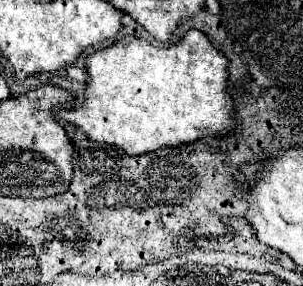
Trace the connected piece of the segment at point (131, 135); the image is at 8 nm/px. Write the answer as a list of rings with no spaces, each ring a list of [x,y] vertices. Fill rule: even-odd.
[[[188,29],[180,41],[166,49],[154,47],[148,41],[138,41],[132,35],[122,35],[110,47],[86,55],[84,63],[88,77],[84,101],[74,109],[60,109],[58,117],[74,127],[80,127],[92,141],[122,147],[128,155],[142,155],[160,147],[176,147],[202,137],[222,135],[234,127],[234,109],[226,91],[228,61],[198,29]]]

